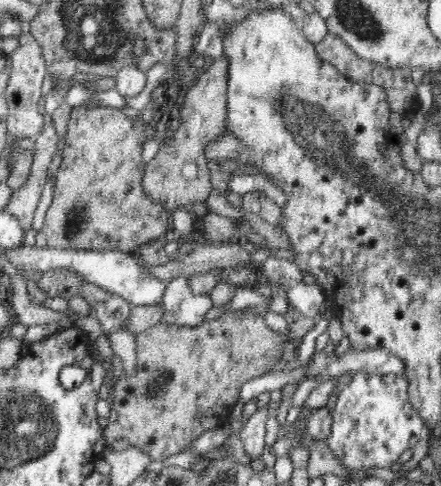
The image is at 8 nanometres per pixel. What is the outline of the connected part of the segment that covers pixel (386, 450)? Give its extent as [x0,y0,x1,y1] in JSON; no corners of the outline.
[326,372,425,469]

